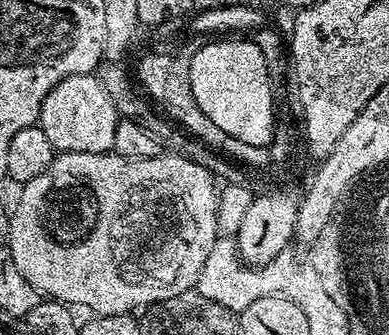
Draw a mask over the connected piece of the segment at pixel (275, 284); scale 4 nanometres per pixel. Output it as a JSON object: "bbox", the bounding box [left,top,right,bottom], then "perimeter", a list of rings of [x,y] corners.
{"bbox":[198,237,331,313],"perimeter":[[[224,237],[217,238],[214,249],[210,249],[210,257],[206,257],[206,265],[198,268],[198,290],[202,297],[210,297],[210,301],[218,301],[218,305],[226,305],[226,309],[237,313],[245,311],[254,301],[267,295],[281,295],[284,299],[294,301],[298,309],[308,303],[330,301],[331,295],[324,295],[324,287],[319,285],[320,279],[316,279],[316,275],[312,275],[312,271],[308,271],[308,267],[292,254],[291,250],[287,250],[264,267],[250,267],[242,262],[235,242]]]}

